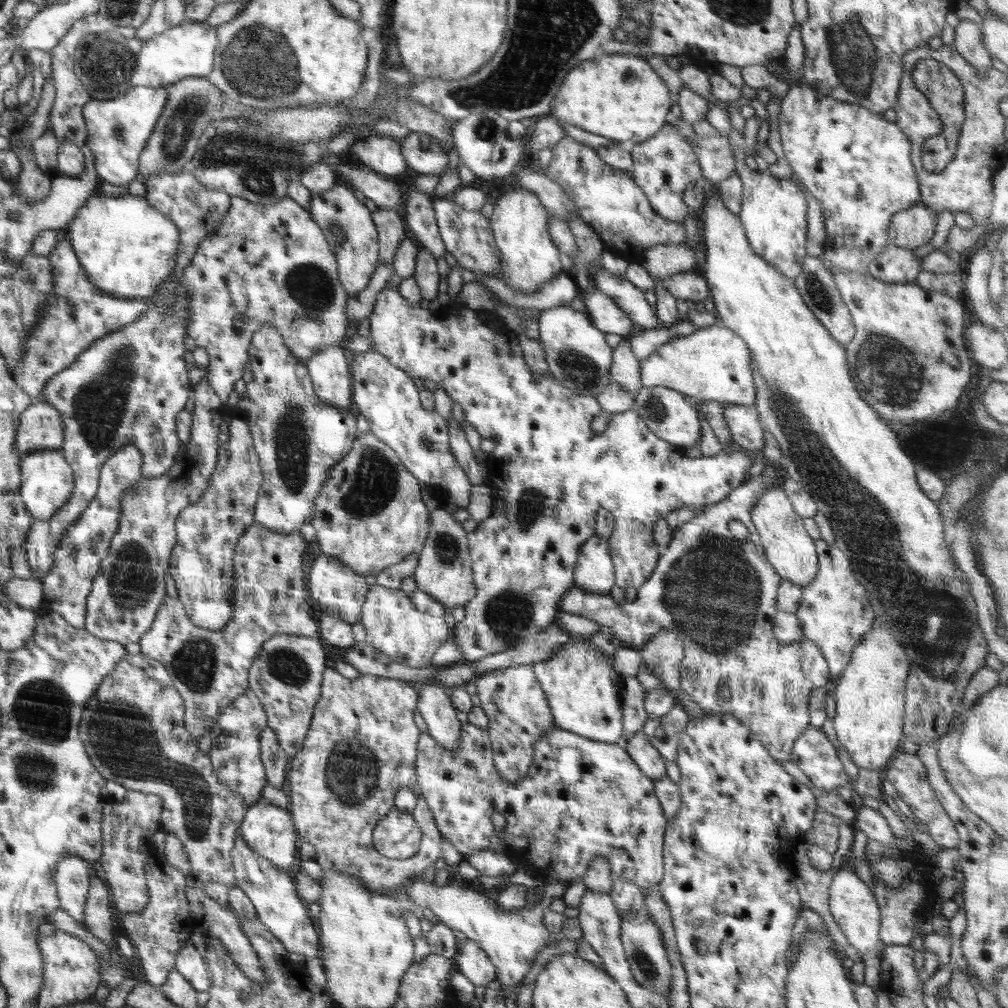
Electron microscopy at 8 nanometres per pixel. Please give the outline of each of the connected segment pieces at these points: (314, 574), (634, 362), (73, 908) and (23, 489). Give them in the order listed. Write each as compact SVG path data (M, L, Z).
M326 554L318 555L308 570L307 588L310 598L324 606L327 614L336 614L350 624L360 622L361 610L370 590L370 584L366 582L365 576L354 572L338 557Z
M624 338L618 347L612 351L612 365L610 370L610 381L622 385L635 398L641 384L641 369L636 355L632 353L629 338Z
M78 854L66 856L58 862L56 871L57 895L60 897L61 910L71 918L84 924L84 909L89 898L88 868Z
M61 449L32 451L21 457L21 482L19 492L27 512L36 520L48 520L57 514L73 495L76 477L73 467L65 459Z

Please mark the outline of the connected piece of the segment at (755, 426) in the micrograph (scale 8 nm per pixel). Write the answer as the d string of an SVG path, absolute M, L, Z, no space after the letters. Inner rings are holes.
M730 403L722 406L725 406L724 419L736 447L746 450L752 458L755 458L755 455L760 454L765 446L765 430L759 422L755 407Z

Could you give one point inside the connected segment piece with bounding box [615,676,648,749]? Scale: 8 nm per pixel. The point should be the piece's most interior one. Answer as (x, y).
(634, 715)

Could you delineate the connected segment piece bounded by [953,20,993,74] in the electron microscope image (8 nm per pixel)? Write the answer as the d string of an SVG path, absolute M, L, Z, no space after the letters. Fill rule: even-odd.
M960 20L955 31L953 46L966 62L972 64L976 72L986 74L990 68L993 68L991 56L984 48L980 24Z

